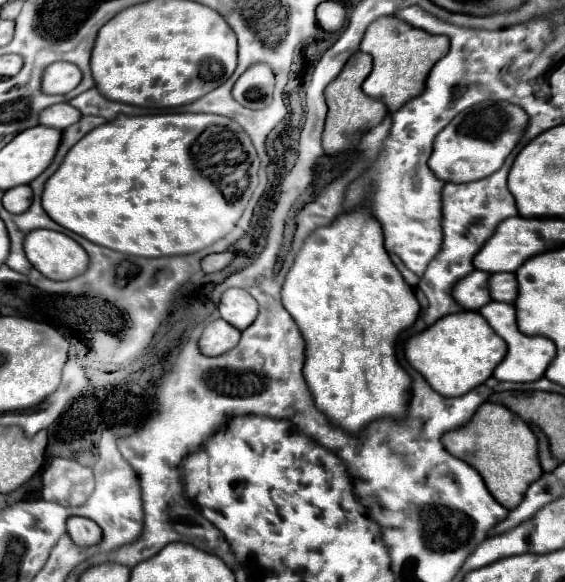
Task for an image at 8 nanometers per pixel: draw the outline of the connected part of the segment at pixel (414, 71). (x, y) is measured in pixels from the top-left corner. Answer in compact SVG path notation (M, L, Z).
M379 17L373 21L361 41L361 51L373 57L373 71L363 83L363 91L381 99L389 113L395 113L407 99L415 99L423 91L425 77L431 73L431 67L449 51L449 39L443 35L431 35L423 29L415 29L397 17Z

